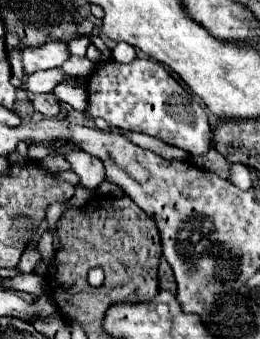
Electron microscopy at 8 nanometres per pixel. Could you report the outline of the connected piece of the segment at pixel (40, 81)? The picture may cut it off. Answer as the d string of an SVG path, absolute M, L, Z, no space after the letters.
M46 69L46 71L36 71L26 77L22 89L30 93L48 93L52 91L58 83L62 83L66 75L60 69Z

